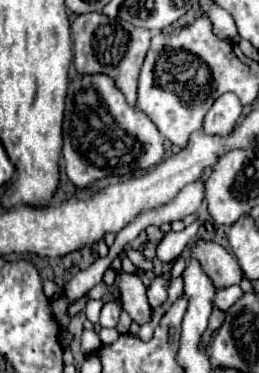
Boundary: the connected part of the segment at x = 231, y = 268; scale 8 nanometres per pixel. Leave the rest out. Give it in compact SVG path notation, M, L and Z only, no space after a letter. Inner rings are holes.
M196 239L190 245L190 259L200 259L200 267L214 281L216 287L236 285L242 279L240 265L236 259L218 243L208 239Z

